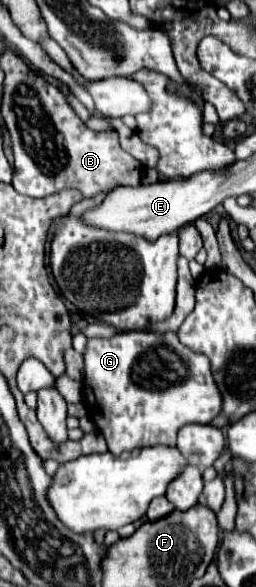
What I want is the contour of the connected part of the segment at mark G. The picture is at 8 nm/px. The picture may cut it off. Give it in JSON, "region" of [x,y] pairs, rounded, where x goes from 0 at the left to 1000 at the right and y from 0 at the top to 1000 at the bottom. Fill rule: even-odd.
{"region":[[[508,564],[453,567],[422,578],[367,574],[344,578],[328,618],[328,673],[344,683],[344,704],[406,741],[422,768],[445,775],[516,768],[531,761],[688,761],[688,738],[703,727],[719,727],[727,721],[828,721],[828,714],[867,704],[867,673],[820,635],[820,615],[789,601],[742,598],[734,591],[711,595],[688,567]]]}

